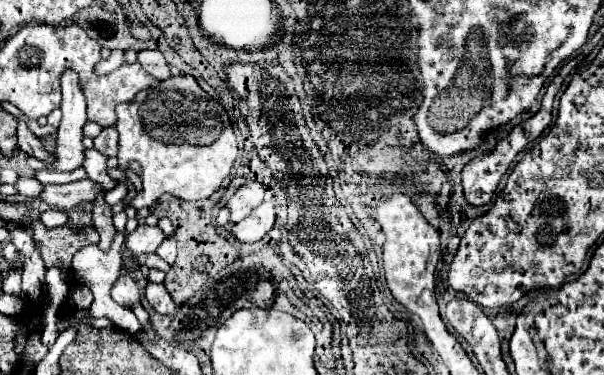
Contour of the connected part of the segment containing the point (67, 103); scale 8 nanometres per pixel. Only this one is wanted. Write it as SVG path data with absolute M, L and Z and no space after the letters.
M66 71L62 75L62 123L56 133L56 149L52 163L30 159L28 165L34 171L76 171L84 163L82 127L86 119L86 101L78 85L78 75Z

